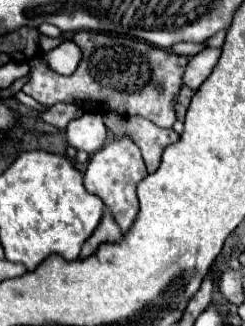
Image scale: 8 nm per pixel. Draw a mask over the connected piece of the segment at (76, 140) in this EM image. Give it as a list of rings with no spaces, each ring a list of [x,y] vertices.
[[[85,113],[67,125],[67,143],[77,151],[87,151],[93,155],[103,147],[107,139],[107,127],[99,113]]]

